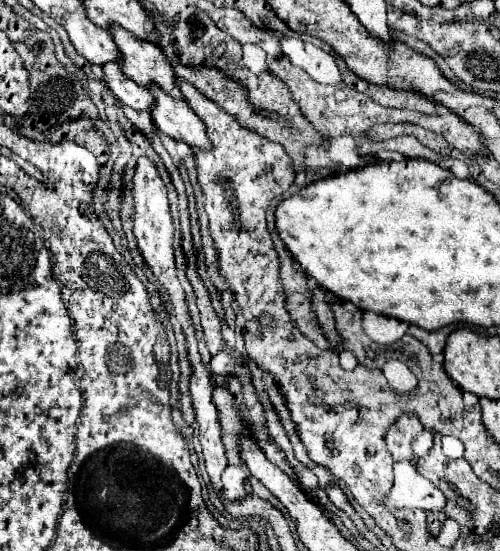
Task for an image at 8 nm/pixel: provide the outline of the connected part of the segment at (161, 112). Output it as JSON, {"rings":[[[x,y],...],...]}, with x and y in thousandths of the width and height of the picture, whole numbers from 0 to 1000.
{"rings":[[[312,152],[300,156],[300,167],[312,178],[312,192],[304,196],[304,218],[324,243],[372,258],[384,269],[424,269],[408,221],[392,211],[392,203],[384,203],[372,185],[344,178],[332,167],[320,167]]]}

